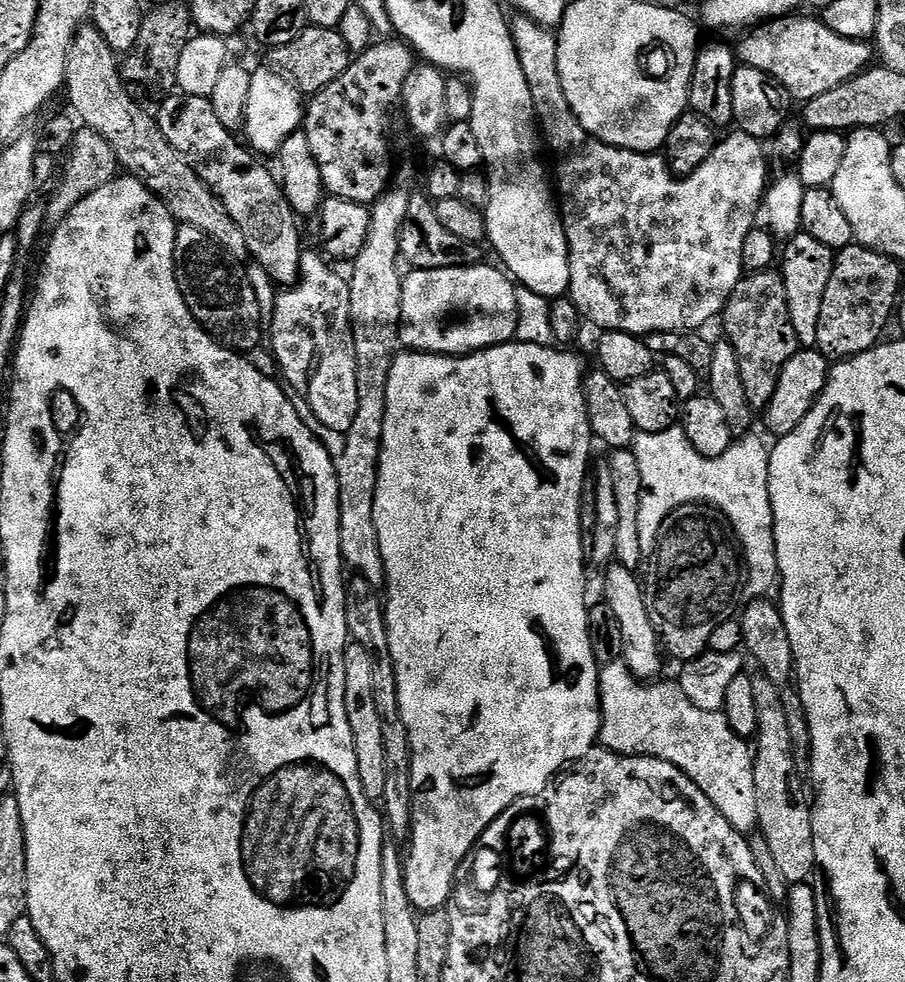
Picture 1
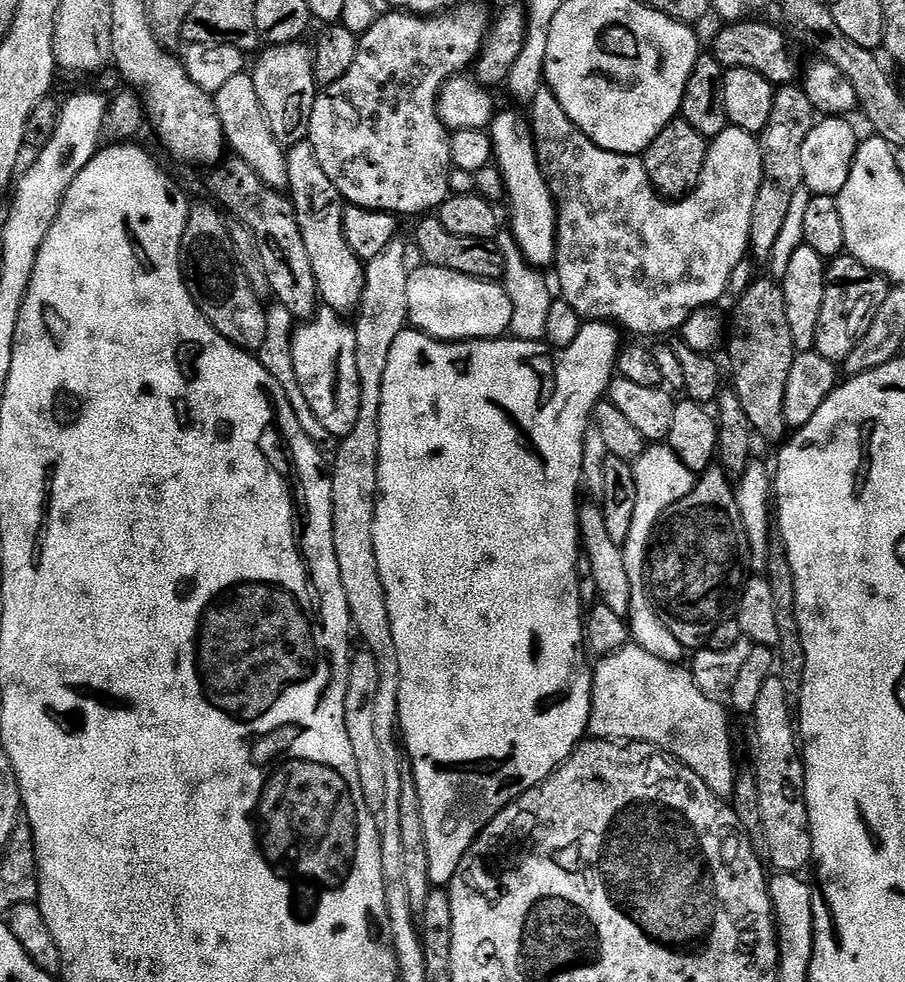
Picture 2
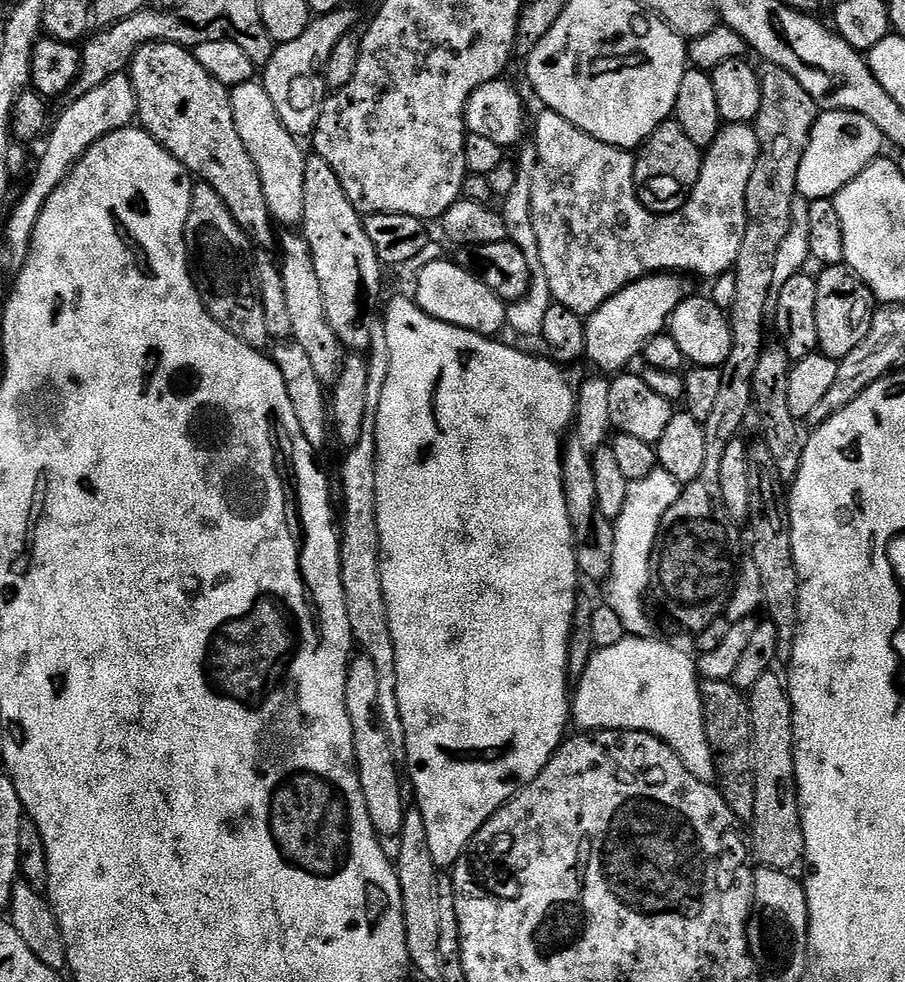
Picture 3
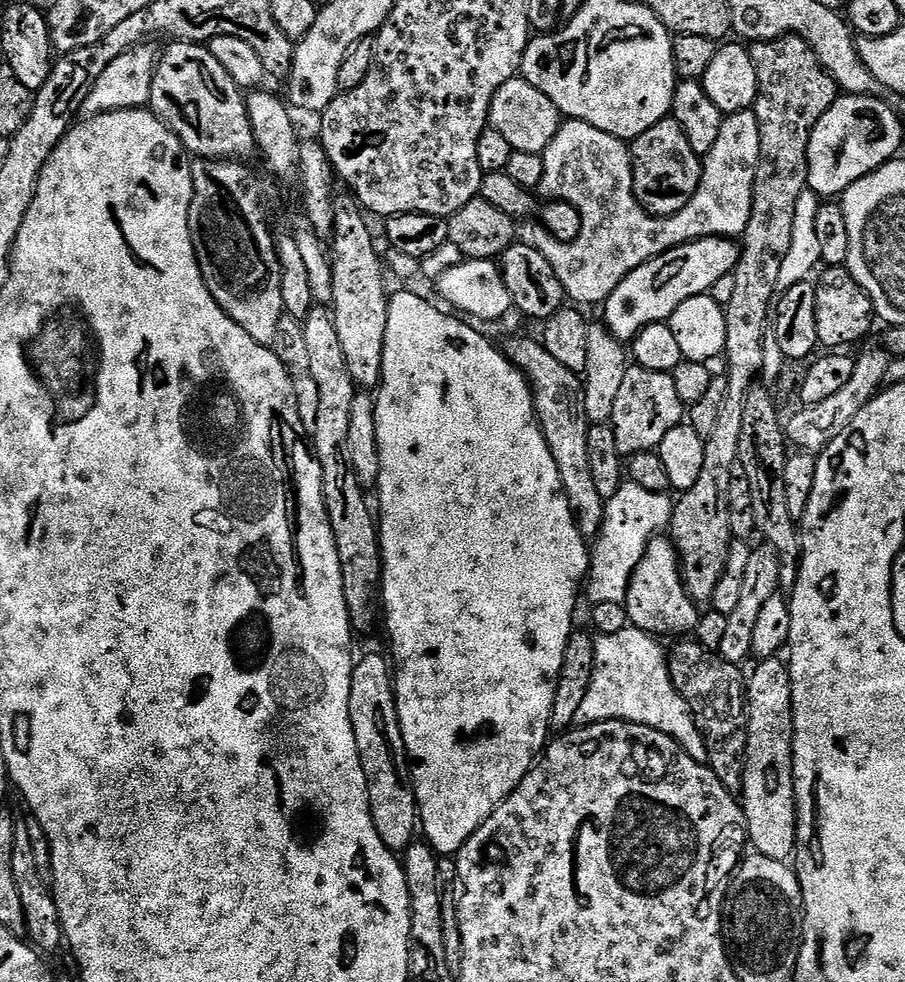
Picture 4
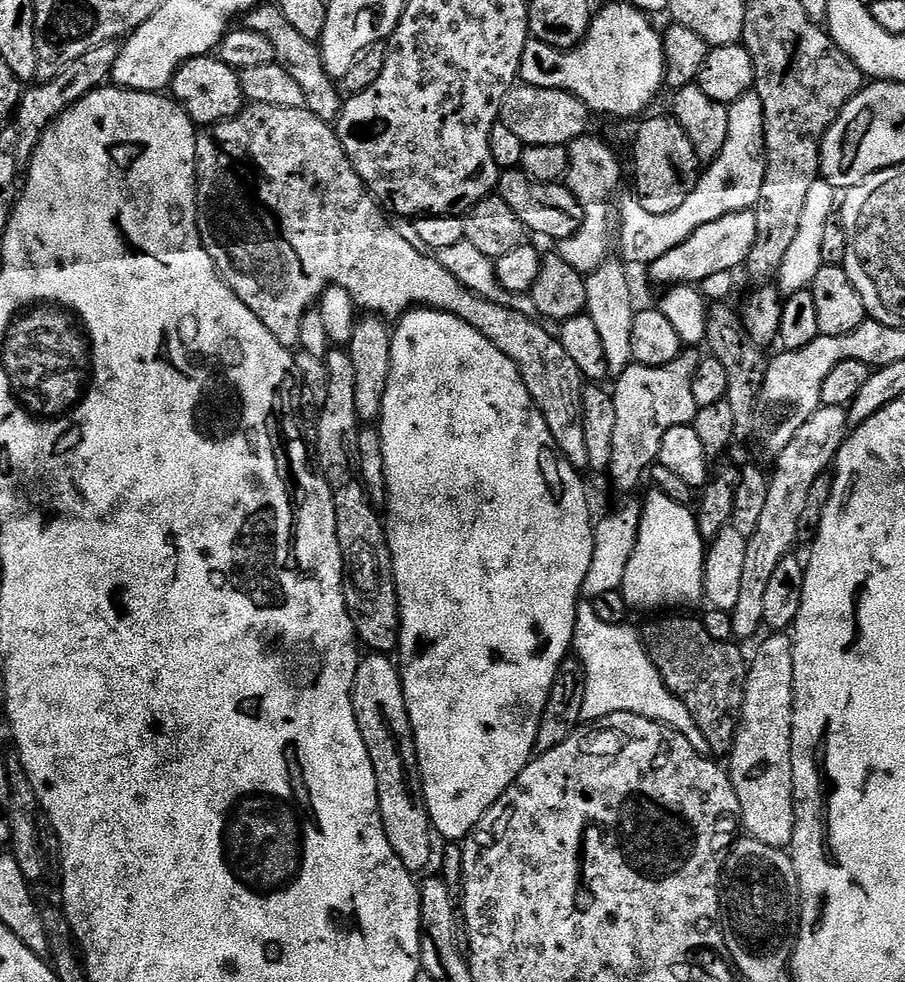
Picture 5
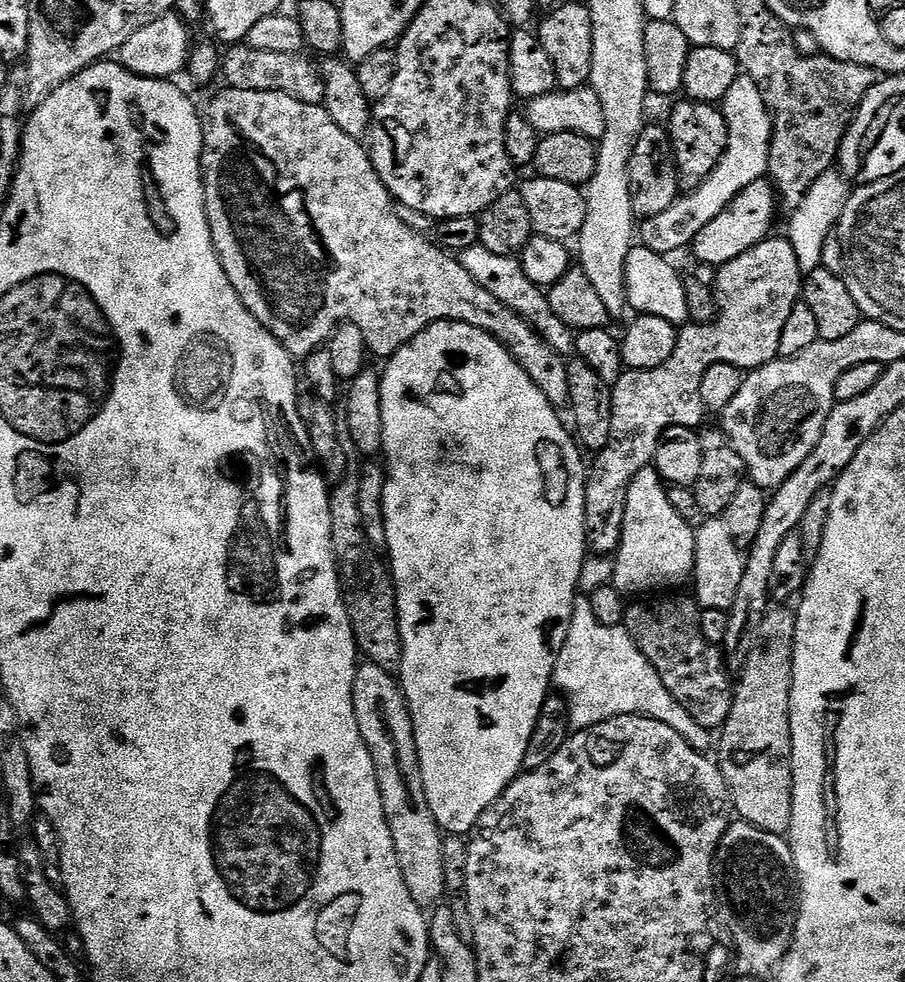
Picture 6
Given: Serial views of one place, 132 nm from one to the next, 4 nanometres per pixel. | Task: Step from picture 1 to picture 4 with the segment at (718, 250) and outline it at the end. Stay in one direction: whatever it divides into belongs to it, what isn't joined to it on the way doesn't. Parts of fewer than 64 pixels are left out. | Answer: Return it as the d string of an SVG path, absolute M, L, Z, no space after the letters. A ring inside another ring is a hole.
M755 111L729 112L725 115L722 130L718 133L718 142L714 142L714 150L703 157L700 185L694 198L690 198L690 202L673 216L652 216L637 202L632 189L631 171L626 170L625 156L625 141L590 126L584 120L569 119L561 123L558 134L542 154L544 173L538 187L539 195L544 195L543 199L548 202L564 201L576 207L581 215L581 233L567 244L552 236L542 223L528 222L523 225L522 240L523 243L537 248L546 258L546 262L554 266L554 274L558 274L558 282L562 282L564 295L573 305L603 305L608 295L630 273L655 256L660 256L680 244L688 244L691 240L701 240L707 236L743 237L750 222L754 182L760 161L760 131Z

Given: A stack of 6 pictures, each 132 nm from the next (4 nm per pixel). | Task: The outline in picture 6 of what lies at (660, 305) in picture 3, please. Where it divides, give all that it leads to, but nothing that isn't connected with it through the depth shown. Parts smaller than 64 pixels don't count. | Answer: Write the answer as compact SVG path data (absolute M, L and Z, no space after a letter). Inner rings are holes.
M767 179L746 186L746 190L739 192L734 202L730 202L730 206L726 206L726 210L722 210L722 214L718 214L718 218L710 222L710 226L706 226L696 235L690 245L690 252L702 263L712 264L711 266L725 264L738 258L738 254L746 254L750 246L758 246L758 242L769 239L773 231L772 215L776 208L778 209L778 197Z

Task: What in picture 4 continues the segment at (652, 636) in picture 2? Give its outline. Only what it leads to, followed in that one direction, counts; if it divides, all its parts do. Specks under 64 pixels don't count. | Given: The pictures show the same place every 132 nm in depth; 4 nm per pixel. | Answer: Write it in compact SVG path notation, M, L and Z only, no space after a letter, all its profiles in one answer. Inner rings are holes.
M625 482L614 498L604 501L604 521L600 535L591 545L588 561L586 596L588 592L589 605L627 601L628 587L638 562L642 562L642 554L646 554L649 542L657 539L663 533L660 531L663 528L665 531L671 525L674 500L670 497L668 492L646 490L637 484Z

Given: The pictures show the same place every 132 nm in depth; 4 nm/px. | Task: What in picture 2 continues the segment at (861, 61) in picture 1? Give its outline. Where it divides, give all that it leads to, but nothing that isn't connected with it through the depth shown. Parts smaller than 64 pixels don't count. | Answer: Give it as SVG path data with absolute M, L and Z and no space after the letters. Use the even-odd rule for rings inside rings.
M745 18L723 25L724 29L712 40L710 55L720 63L721 68L745 68L754 70L754 74L762 74L773 86L788 86L797 79L796 60L792 57L792 48L788 45L789 33L783 27L775 28L764 20Z

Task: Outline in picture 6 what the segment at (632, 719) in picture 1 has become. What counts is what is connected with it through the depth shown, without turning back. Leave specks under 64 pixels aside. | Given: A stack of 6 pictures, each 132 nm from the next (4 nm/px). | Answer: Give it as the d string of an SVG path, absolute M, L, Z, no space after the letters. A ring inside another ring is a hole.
M580 594L576 597L570 630L558 654L558 662L552 679L559 695L568 702L568 723L577 732L593 728L595 724L601 724L615 716L649 716L651 720L670 726L697 752L707 753L711 744L713 747L713 737L712 740L708 737L711 736L709 729L698 726L698 722L694 722L694 718L690 718L690 714L686 714L684 707L673 698L670 690L662 686L662 678L658 678L654 666L650 666L642 650L638 650L634 638L630 638L630 634L623 626L603 625L602 622L598 622L591 610L591 602L587 595Z

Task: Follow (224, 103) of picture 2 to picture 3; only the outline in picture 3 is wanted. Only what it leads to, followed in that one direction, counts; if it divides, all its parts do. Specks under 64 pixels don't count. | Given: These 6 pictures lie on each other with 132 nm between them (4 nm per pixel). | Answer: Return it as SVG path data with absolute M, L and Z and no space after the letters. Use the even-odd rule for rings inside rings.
M253 79L231 89L231 93L234 126L238 126L238 138L242 138L242 146L246 146L250 158L254 158L254 166L258 166L258 178L262 178L262 194L266 194L266 206L273 221L280 226L303 225L306 210L306 152L300 149L301 141L292 136L286 126L282 126L282 118L278 118L278 110L274 110L274 102L270 102L270 94L266 94L263 83Z

